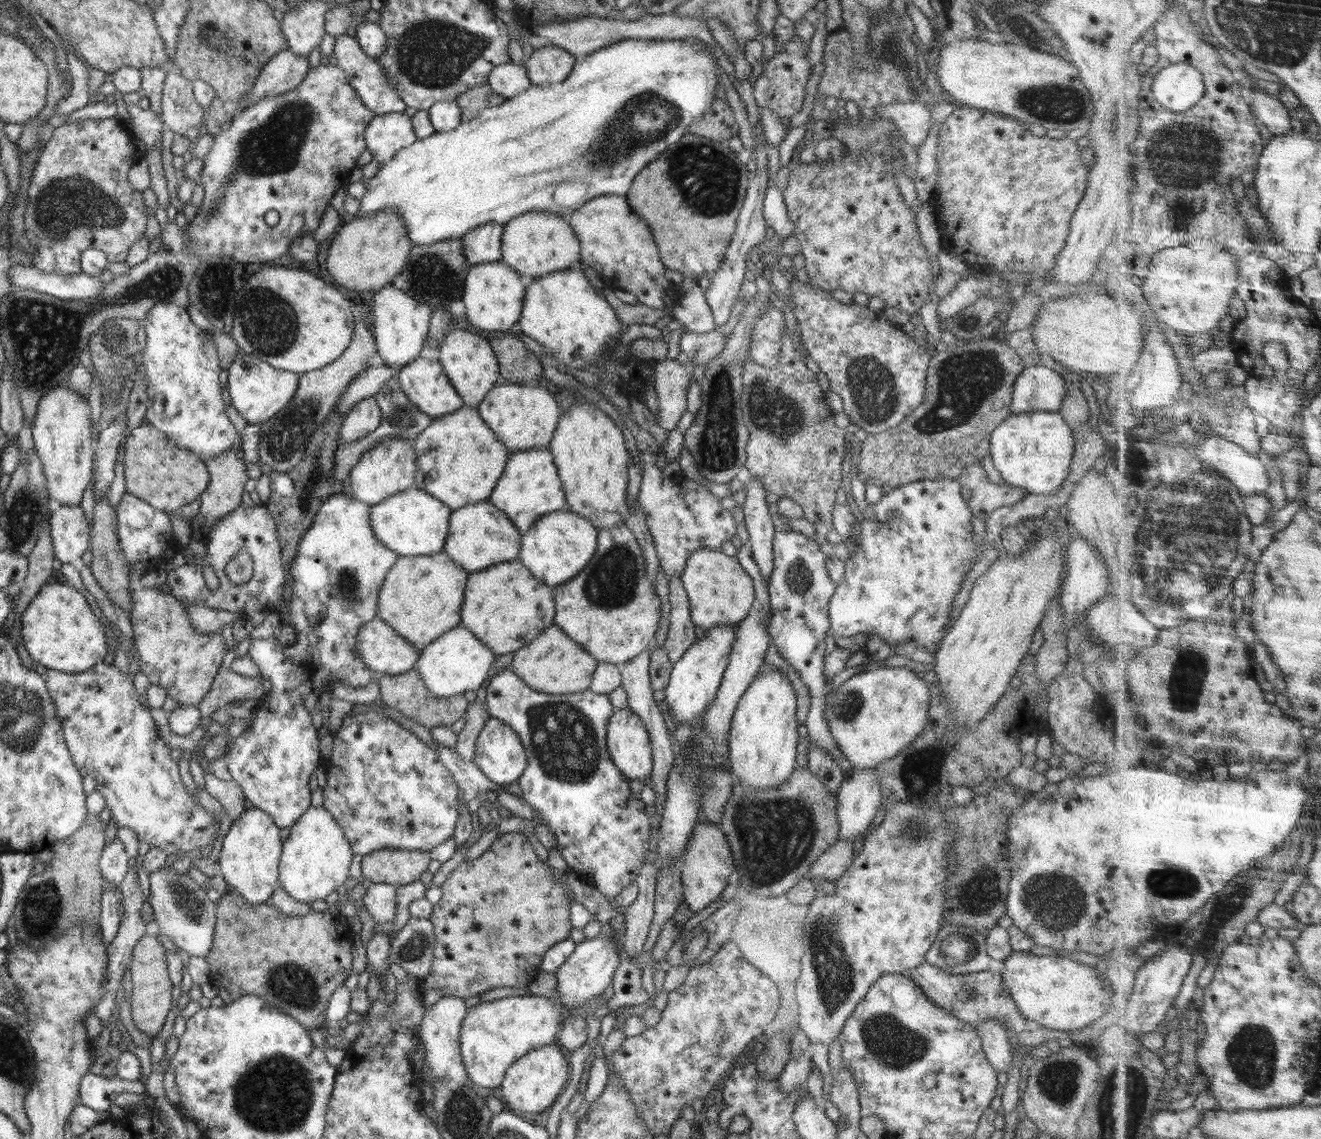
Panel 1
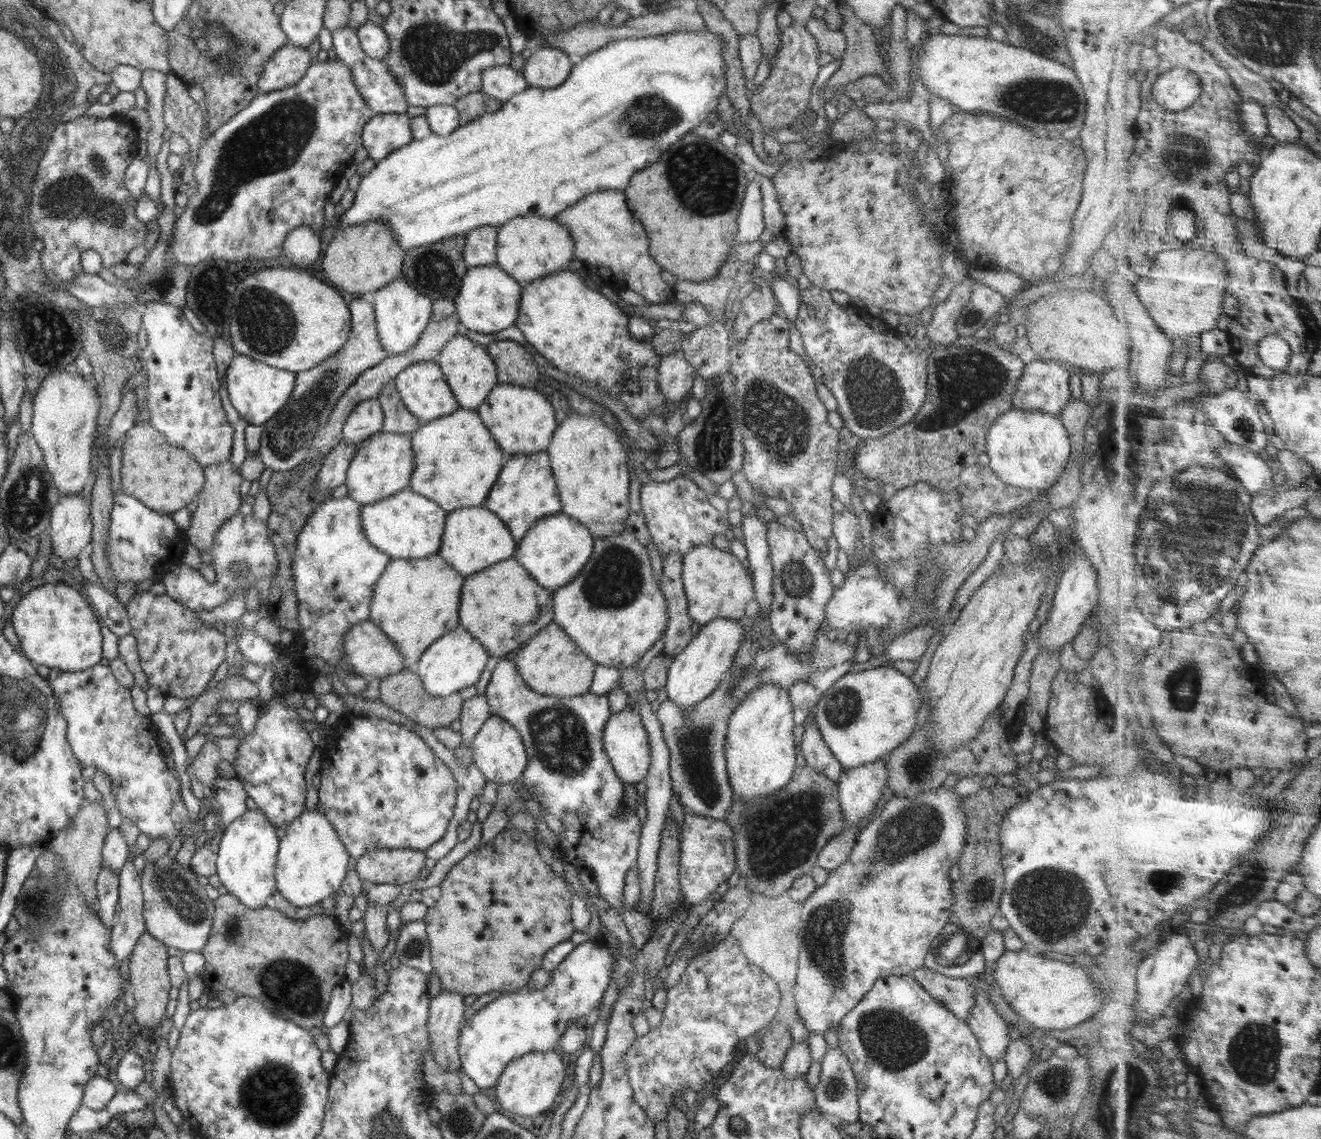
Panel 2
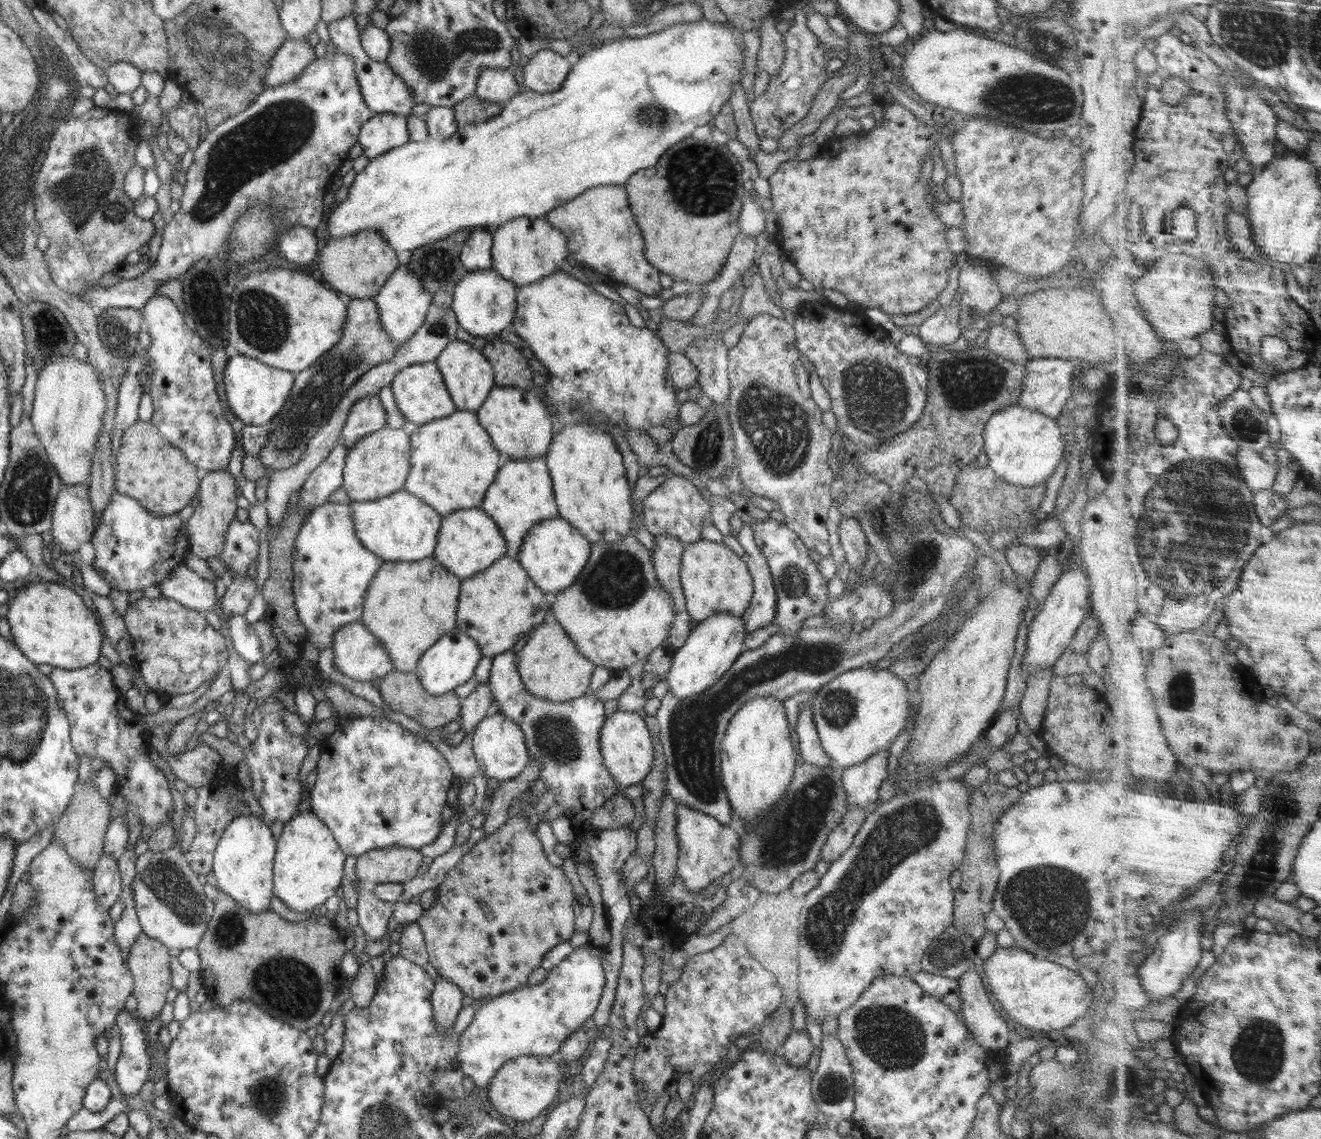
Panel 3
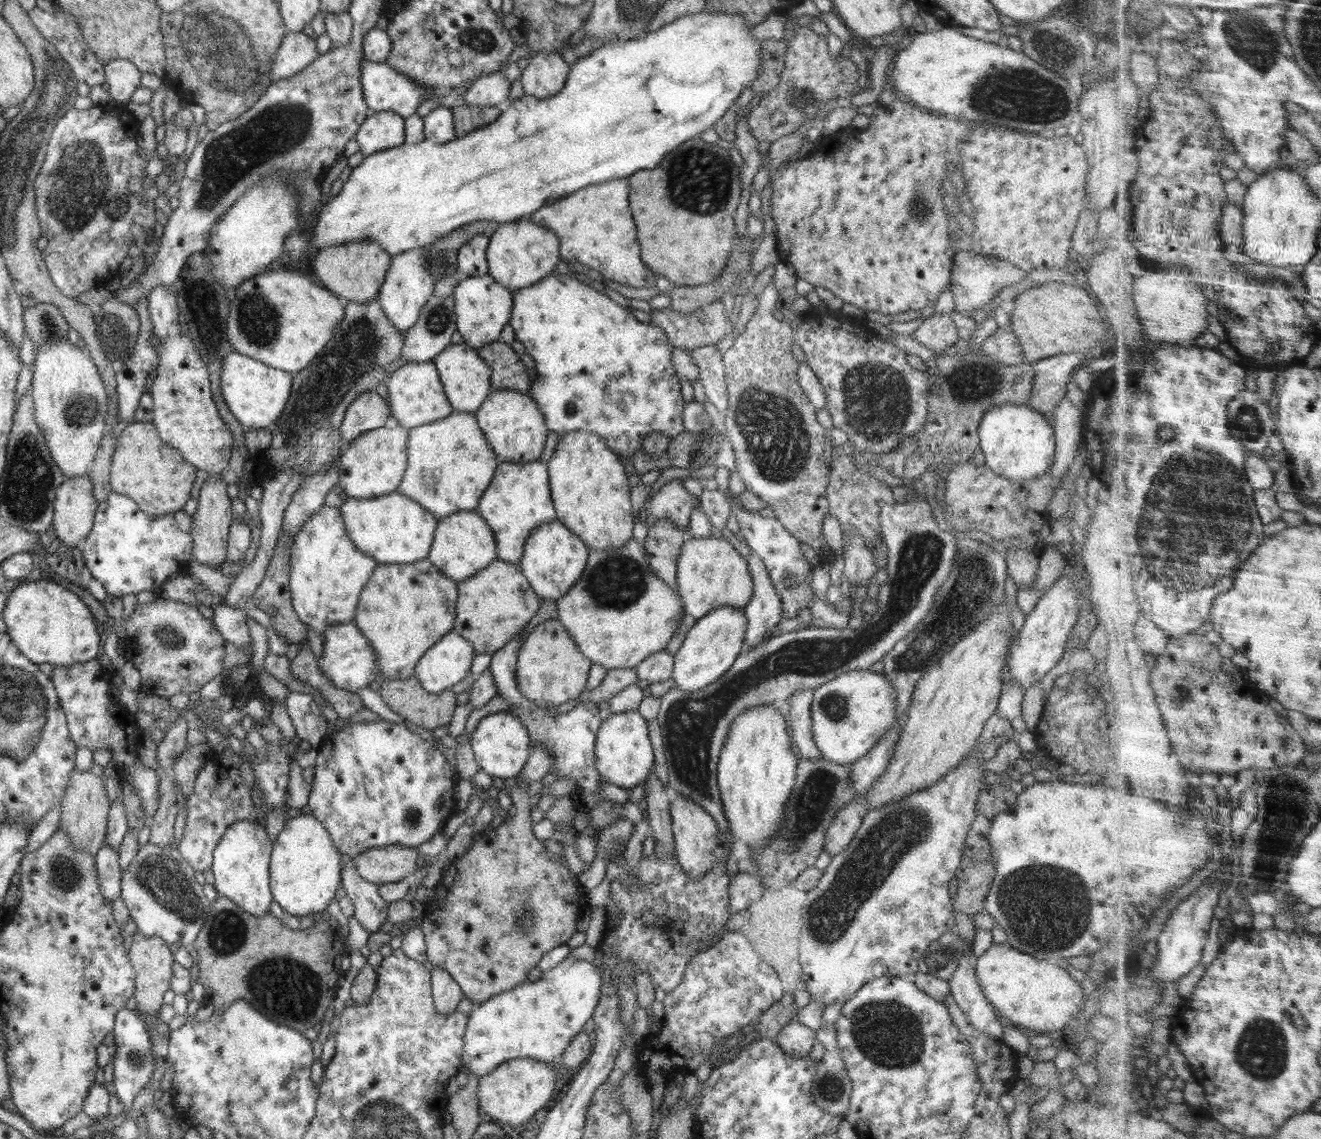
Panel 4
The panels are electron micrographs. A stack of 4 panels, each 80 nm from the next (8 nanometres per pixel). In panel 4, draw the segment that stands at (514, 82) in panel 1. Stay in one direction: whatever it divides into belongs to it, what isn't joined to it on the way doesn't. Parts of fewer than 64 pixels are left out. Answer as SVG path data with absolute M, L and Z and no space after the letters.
M504 70L492 72L473 80L462 100L479 107L501 106L508 101L511 83Z

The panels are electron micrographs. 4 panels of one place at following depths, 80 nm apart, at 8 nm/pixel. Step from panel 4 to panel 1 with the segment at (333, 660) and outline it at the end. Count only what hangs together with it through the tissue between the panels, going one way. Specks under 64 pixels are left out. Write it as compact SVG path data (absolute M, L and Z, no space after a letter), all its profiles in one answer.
M379 616L358 629L355 650L370 670L389 675L416 669L420 654Z

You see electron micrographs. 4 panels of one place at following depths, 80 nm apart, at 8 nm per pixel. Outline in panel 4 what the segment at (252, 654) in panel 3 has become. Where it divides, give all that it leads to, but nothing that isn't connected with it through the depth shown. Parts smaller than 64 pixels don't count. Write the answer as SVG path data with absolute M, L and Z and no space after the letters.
M223 601L214 608L213 625L228 643L242 647L252 656L253 642L251 642L247 618L245 610L234 608Z

